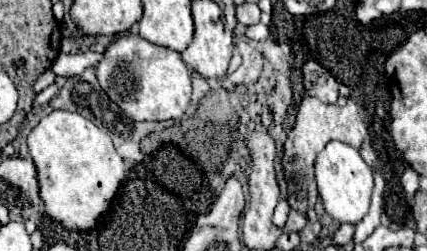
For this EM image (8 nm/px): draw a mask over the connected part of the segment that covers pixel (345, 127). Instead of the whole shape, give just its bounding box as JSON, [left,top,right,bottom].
[283,95,369,213]

